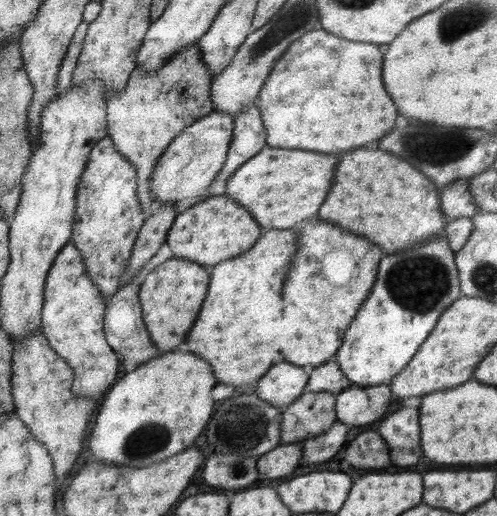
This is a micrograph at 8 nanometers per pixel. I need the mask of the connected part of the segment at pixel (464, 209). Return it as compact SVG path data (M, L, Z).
M457 180L448 186L441 187L441 210L448 222L457 218L472 220L477 215L479 208L470 180Z

